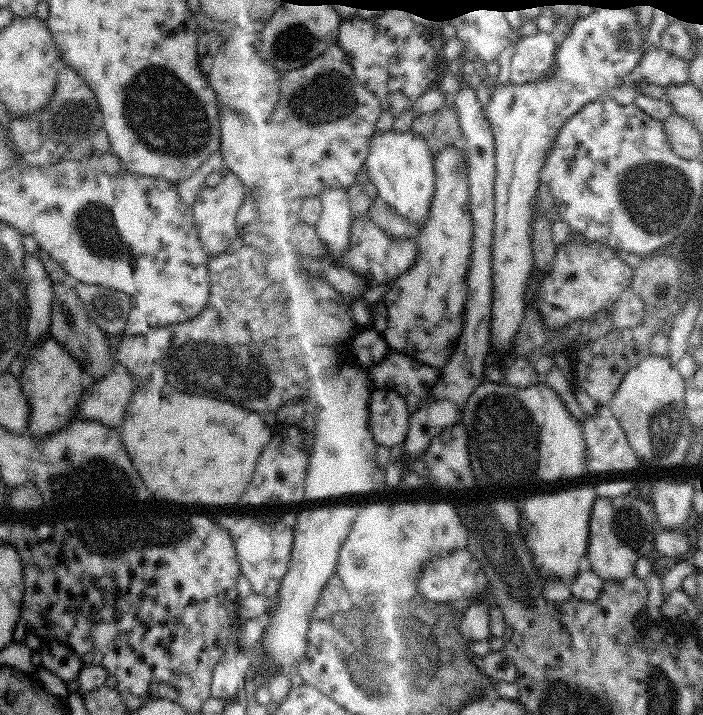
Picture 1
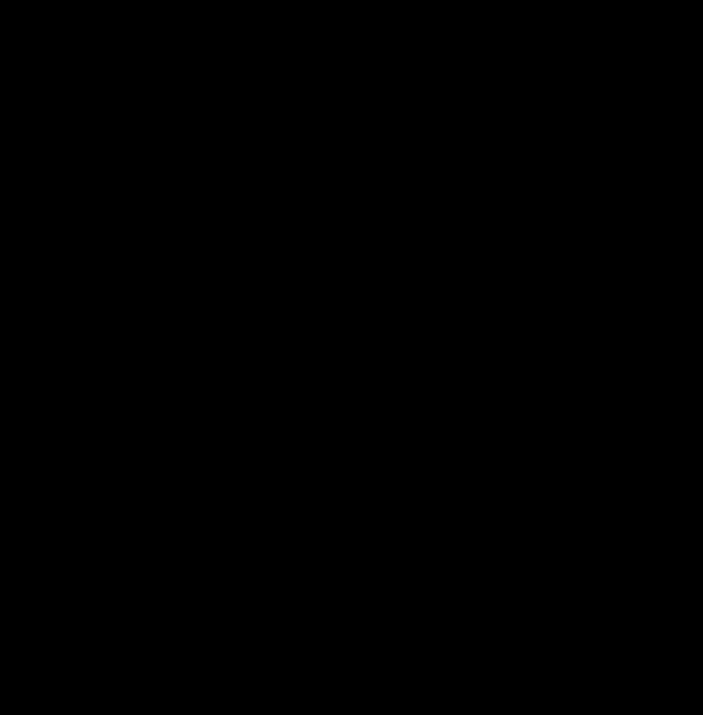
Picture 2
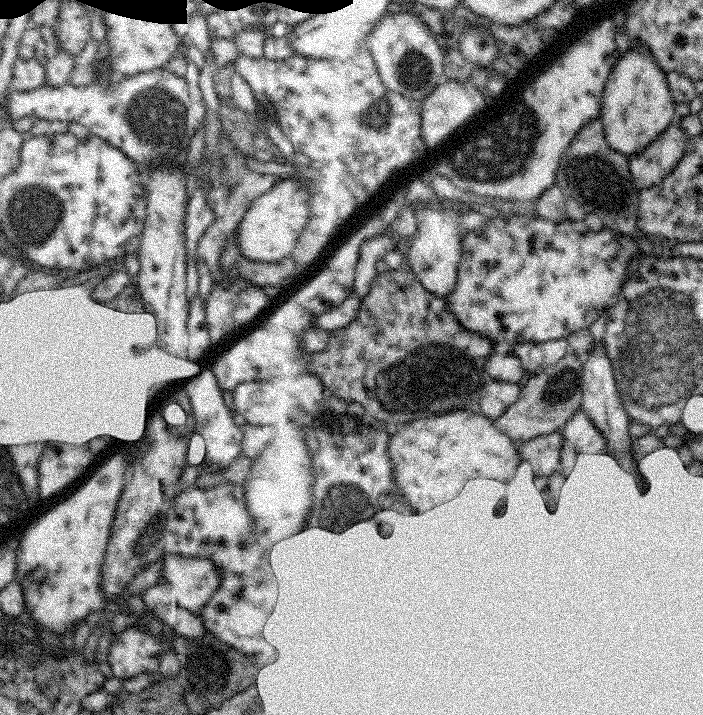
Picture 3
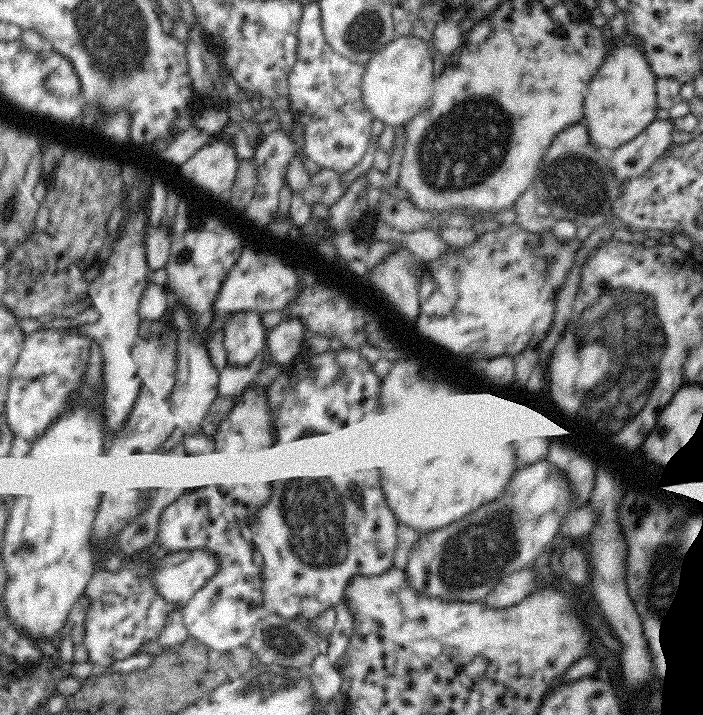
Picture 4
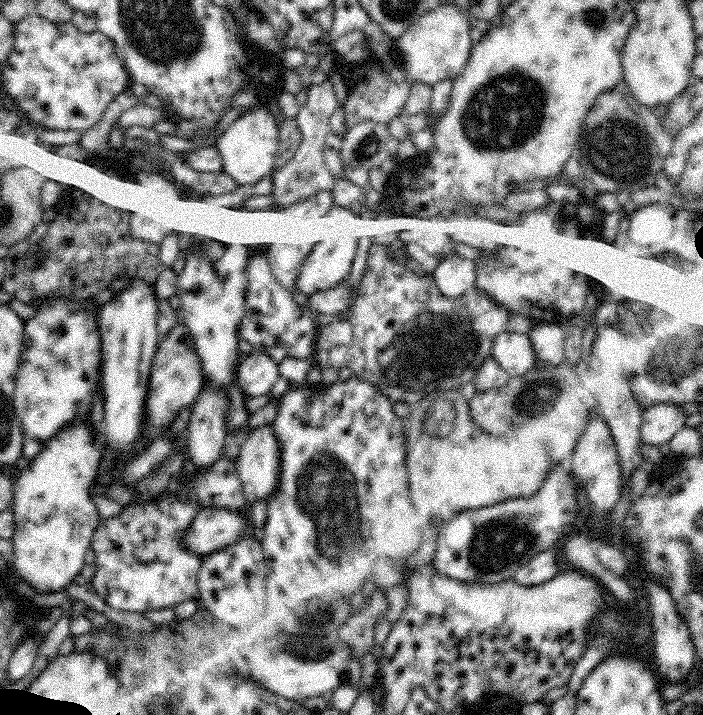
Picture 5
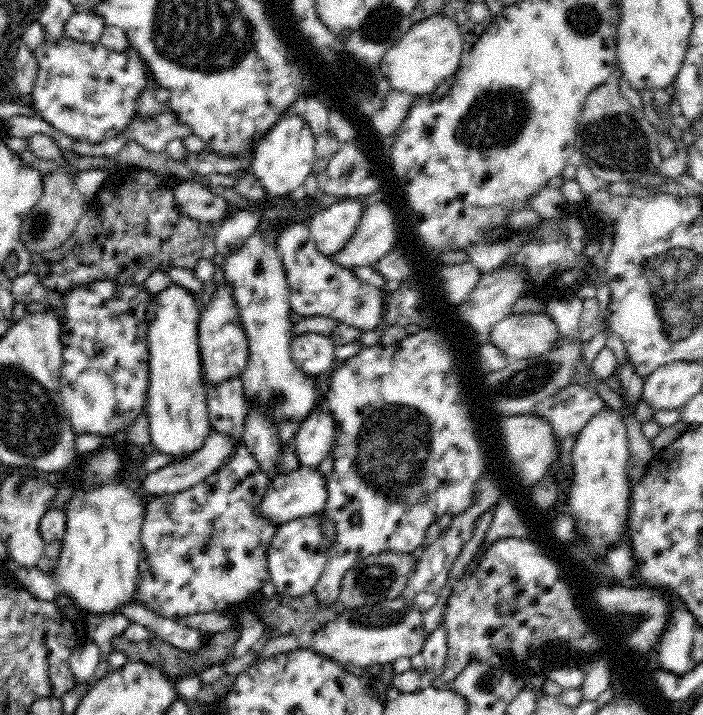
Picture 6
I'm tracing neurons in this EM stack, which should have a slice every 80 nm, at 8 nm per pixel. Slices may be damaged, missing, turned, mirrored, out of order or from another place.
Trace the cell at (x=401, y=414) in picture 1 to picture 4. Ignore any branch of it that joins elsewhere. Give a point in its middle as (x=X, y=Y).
(x=245, y=339)

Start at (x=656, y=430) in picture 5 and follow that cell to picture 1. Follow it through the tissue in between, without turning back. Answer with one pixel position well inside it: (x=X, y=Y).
(x=1, y=397)

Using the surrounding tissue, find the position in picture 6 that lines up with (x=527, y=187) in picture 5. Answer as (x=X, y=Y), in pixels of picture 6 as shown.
(x=528, y=186)

